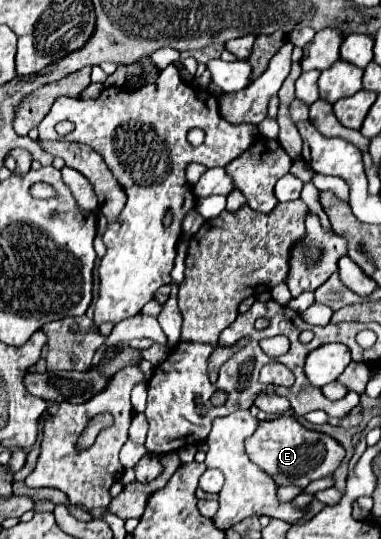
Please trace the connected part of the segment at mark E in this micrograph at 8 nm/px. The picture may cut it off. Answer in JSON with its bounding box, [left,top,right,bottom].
[245,414,345,488]

